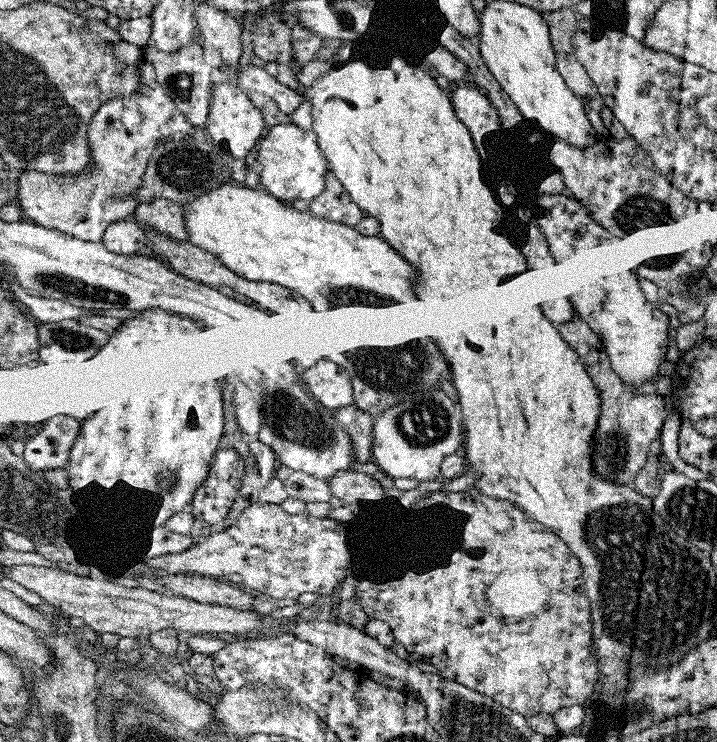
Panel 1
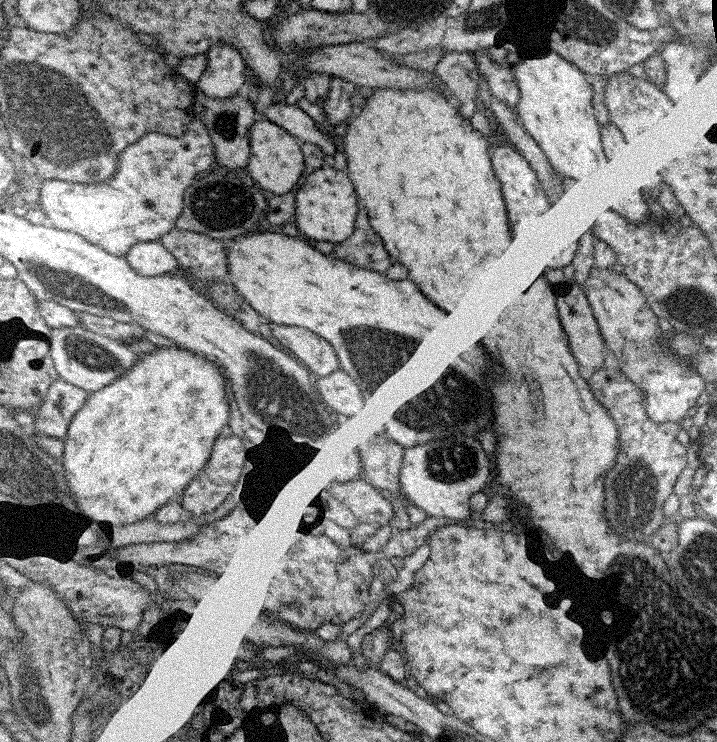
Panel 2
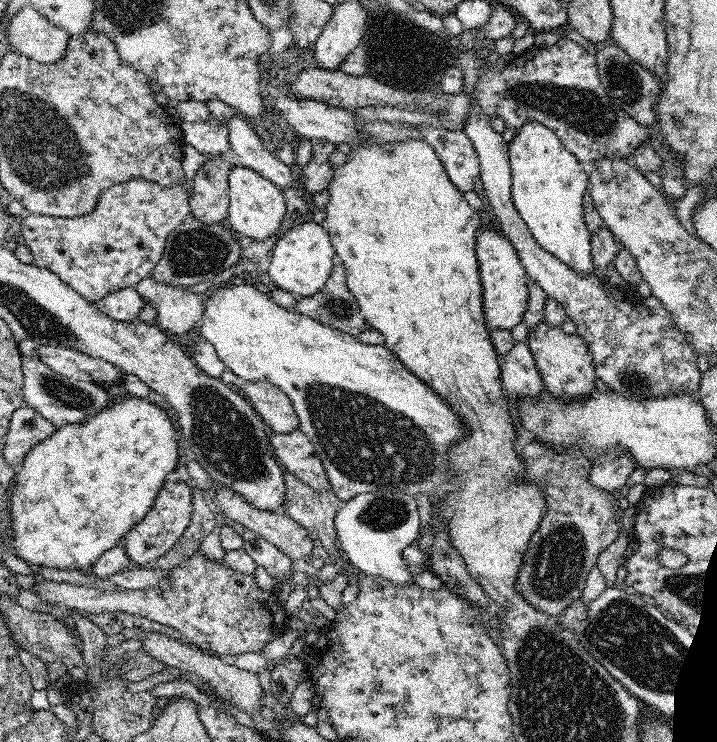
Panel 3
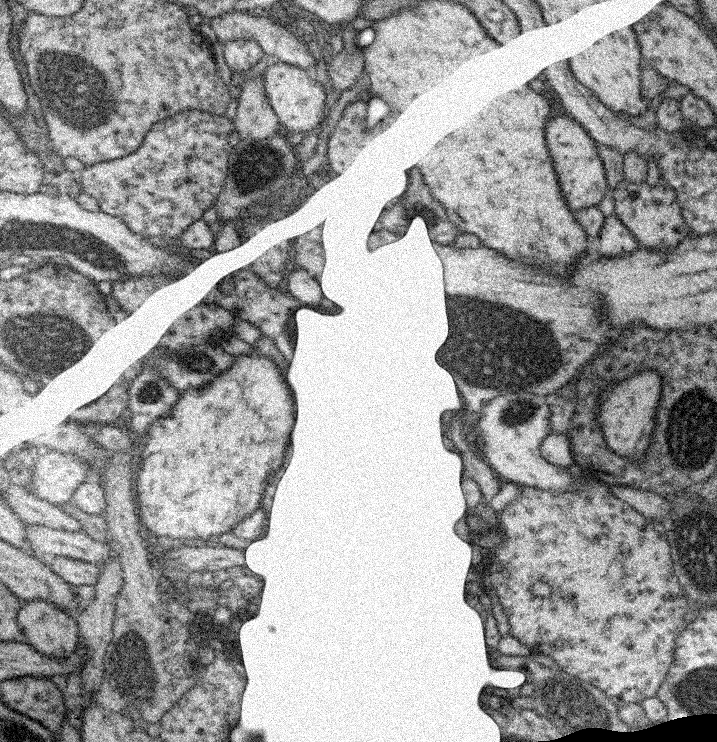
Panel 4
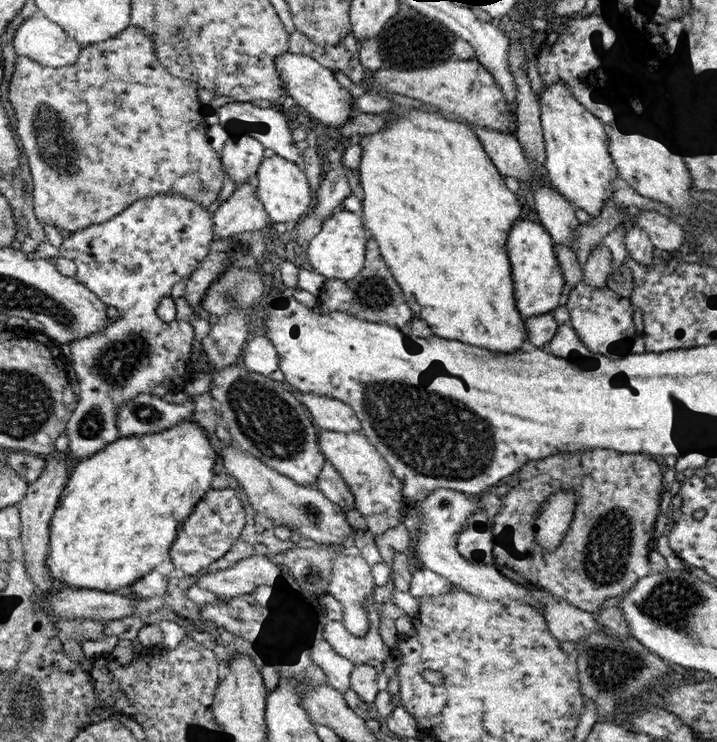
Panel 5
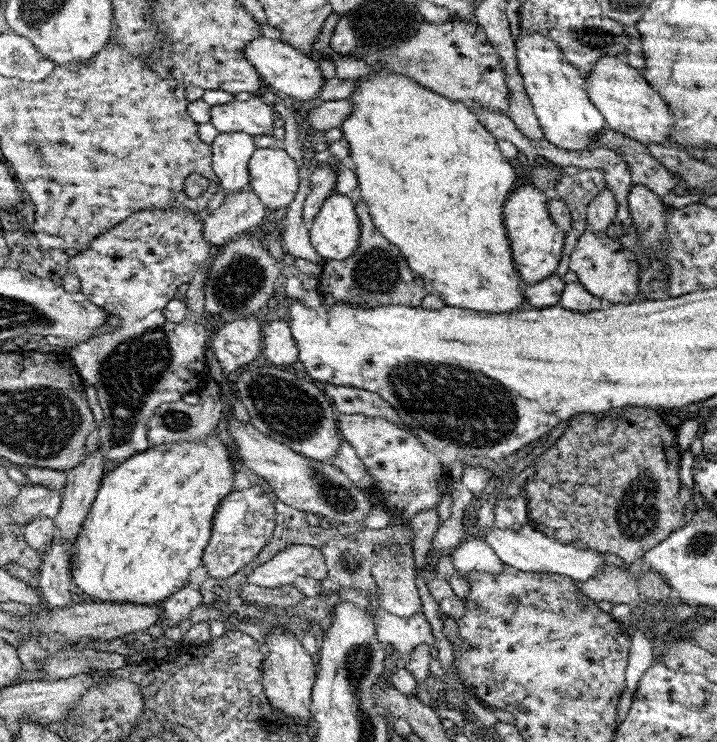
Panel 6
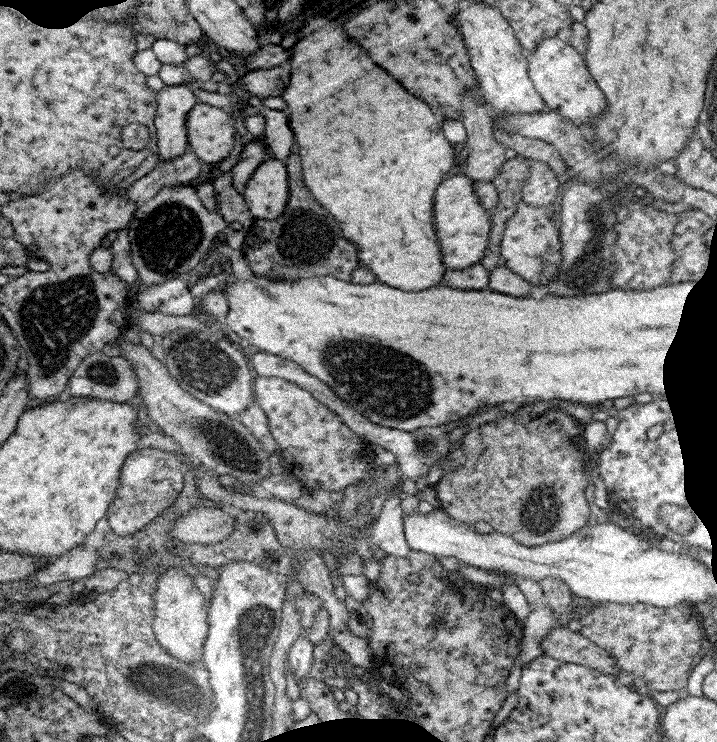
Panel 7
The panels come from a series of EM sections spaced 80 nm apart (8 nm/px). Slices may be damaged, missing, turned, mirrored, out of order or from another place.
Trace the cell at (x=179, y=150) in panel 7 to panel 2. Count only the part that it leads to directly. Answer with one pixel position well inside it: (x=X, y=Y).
(x=227, y=72)

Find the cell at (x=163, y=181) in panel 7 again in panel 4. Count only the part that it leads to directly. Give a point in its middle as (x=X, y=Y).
(x=256, y=117)

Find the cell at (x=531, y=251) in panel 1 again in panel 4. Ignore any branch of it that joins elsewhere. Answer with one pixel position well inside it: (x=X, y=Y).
(x=616, y=241)

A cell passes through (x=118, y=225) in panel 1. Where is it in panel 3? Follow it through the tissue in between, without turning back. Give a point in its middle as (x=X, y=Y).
(x=127, y=305)

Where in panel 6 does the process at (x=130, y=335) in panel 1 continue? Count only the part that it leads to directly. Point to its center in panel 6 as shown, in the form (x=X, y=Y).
(x=155, y=514)

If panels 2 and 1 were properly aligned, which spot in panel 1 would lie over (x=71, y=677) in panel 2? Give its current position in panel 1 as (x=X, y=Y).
(x=92, y=687)

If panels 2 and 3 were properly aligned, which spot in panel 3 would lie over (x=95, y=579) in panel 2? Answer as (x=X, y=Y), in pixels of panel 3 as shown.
(x=38, y=613)

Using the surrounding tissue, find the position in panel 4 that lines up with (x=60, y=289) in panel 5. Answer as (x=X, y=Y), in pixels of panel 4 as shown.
(x=87, y=225)

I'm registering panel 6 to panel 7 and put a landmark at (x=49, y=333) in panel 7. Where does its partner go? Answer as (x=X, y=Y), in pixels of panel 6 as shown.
(x=128, y=388)

